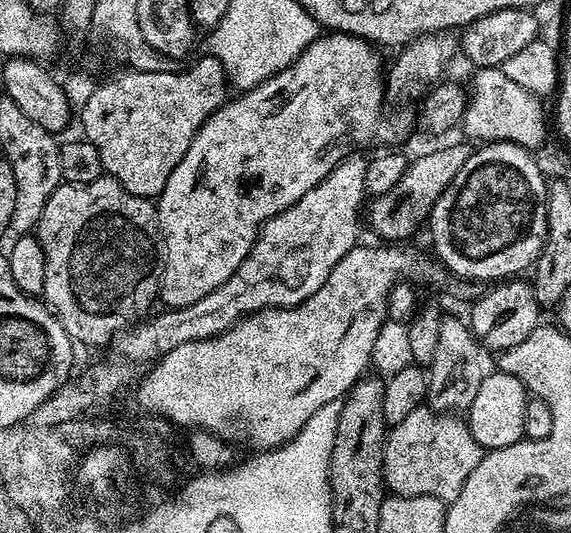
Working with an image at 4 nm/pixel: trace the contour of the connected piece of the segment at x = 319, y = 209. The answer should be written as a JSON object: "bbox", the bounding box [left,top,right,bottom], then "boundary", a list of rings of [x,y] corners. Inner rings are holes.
{"bbox":[114,157,368,363],"boundary":[[[356,157],[343,158],[319,184],[310,188],[306,196],[302,196],[302,200],[298,200],[293,206],[286,208],[269,222],[265,222],[246,260],[238,264],[230,280],[226,280],[218,288],[214,288],[214,292],[202,296],[202,300],[194,304],[168,308],[163,311],[165,314],[153,313],[147,320],[137,322],[135,326],[123,331],[115,339],[114,347],[116,346],[117,352],[122,357],[129,358],[129,360],[124,359],[129,363],[146,362],[150,358],[158,360],[166,352],[178,348],[178,344],[201,342],[203,338],[215,338],[223,330],[228,330],[234,323],[240,321],[241,318],[247,318],[250,314],[256,314],[260,310],[297,306],[310,296],[314,296],[314,292],[318,292],[318,288],[326,284],[326,276],[334,272],[334,264],[338,264],[338,260],[342,260],[342,256],[349,254],[358,244],[359,238],[356,237],[360,234],[360,209],[363,211],[366,206],[364,181],[368,158]]]}

